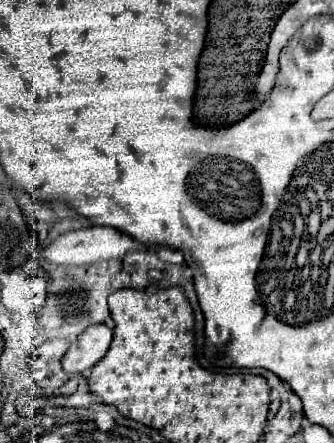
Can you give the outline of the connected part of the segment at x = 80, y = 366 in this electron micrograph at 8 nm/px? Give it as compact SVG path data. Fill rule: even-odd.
M92 324L88 326L68 348L62 358L62 366L68 372L86 374L102 356L108 352L114 330L108 324Z

